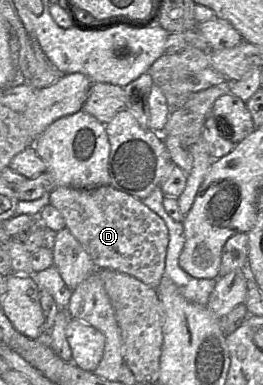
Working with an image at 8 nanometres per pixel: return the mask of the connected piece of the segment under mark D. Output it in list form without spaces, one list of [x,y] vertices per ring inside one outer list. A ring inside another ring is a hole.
[[[111,184],[90,189],[63,186],[50,192],[49,204],[61,213],[65,228],[82,245],[97,269],[112,269],[128,274],[156,290],[164,275],[169,234],[164,221],[141,200]]]

